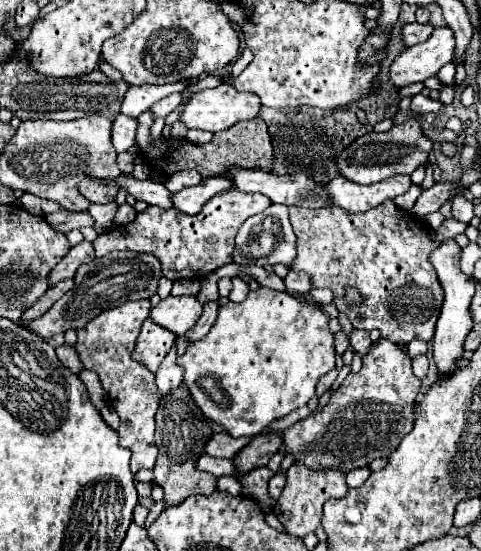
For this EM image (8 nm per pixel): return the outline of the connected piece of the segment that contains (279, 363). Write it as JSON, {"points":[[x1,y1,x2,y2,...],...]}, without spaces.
{"points":[[260,287,260,289,256,289,256,291,250,291,248,297,246,297,242,303,232,303,232,301,230,301,230,303,222,305,222,307,220,307,220,313,218,313,218,319,214,321,214,325,212,325,212,329,208,331,208,335,206,335,204,339,194,341,192,345,188,345,186,353,184,353,182,357,178,357,178,365,184,369,184,385,188,387,188,391,190,391,190,395,192,395,192,399,196,401,198,409,200,409,210,421,222,425,222,429,224,429,230,437,242,437,242,435,244,435,244,437,256,437,256,435,268,433,268,427,270,427,276,419,280,419,280,417,288,415,290,411,294,411,294,409,298,409,298,407,302,407,302,405,306,405,308,399,314,397,318,379,320,379,324,373,328,373,330,369,334,369,334,357,336,357,336,353,334,353,332,333,328,331,328,317,326,317,320,309,316,309,316,307,312,307,312,305,304,305,298,297,292,297,292,295,286,293,286,291,274,291,274,289]]}

